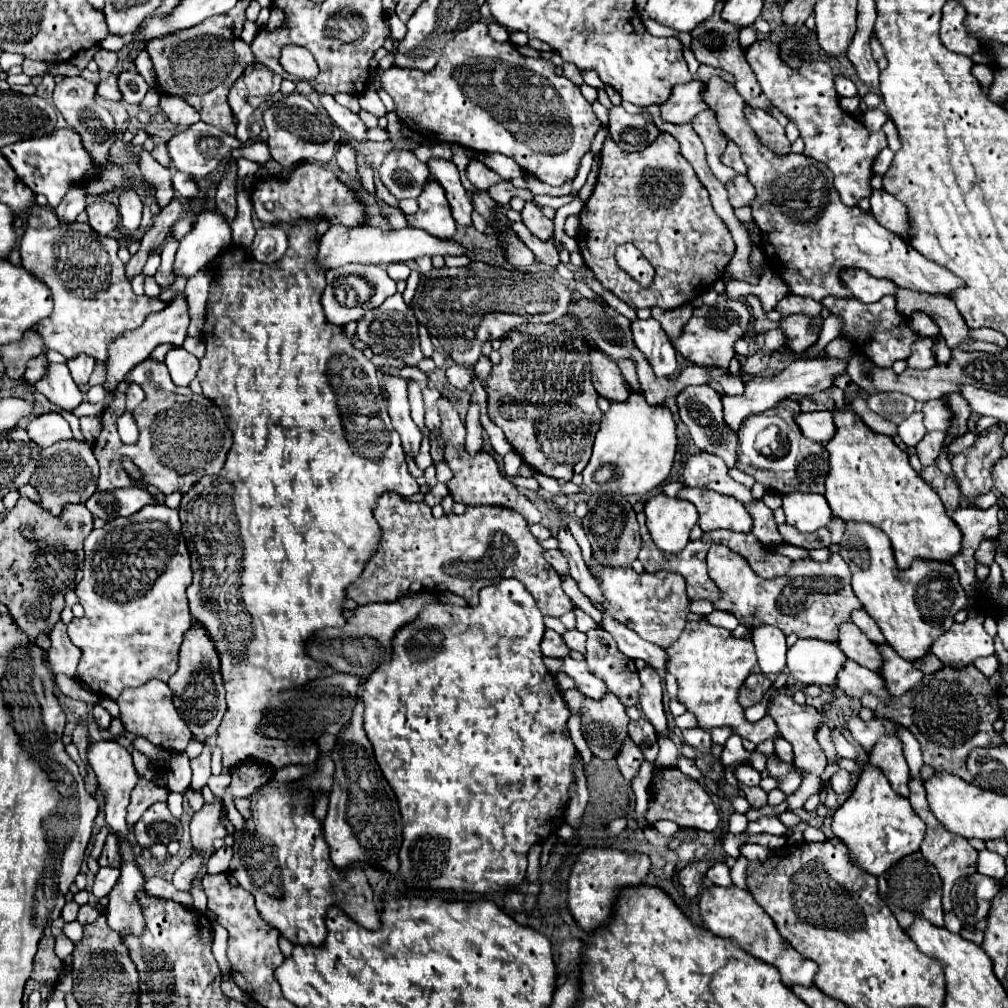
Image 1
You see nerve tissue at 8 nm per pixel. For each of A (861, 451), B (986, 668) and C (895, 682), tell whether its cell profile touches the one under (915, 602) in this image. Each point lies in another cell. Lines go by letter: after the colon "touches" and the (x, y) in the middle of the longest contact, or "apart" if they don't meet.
A: touches (892, 547)
B: apart
C: touches (897, 652)

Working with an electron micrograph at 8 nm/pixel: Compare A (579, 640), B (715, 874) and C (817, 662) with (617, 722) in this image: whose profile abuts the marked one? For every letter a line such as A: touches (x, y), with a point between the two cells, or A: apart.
A: apart
B: apart
C: apart

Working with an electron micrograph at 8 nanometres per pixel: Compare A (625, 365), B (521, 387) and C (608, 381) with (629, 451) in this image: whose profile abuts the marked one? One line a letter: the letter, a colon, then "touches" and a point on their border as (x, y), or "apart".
A: touches (637, 391)
B: touches (593, 443)
C: touches (621, 400)

